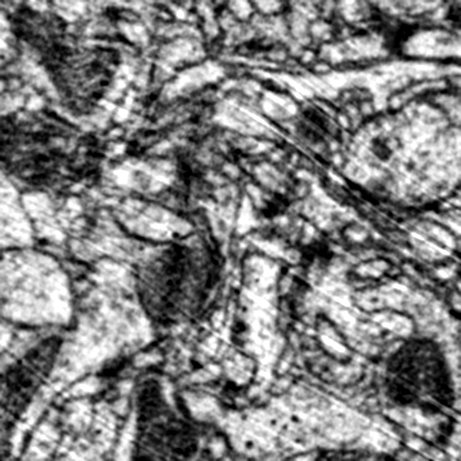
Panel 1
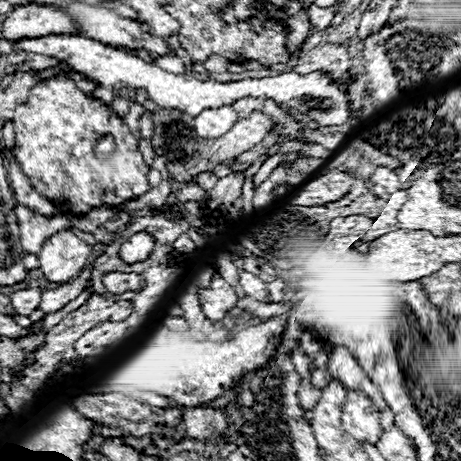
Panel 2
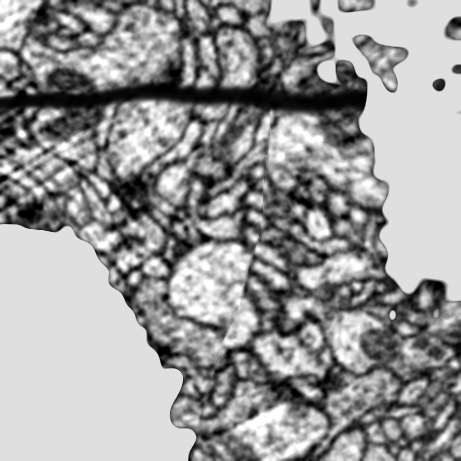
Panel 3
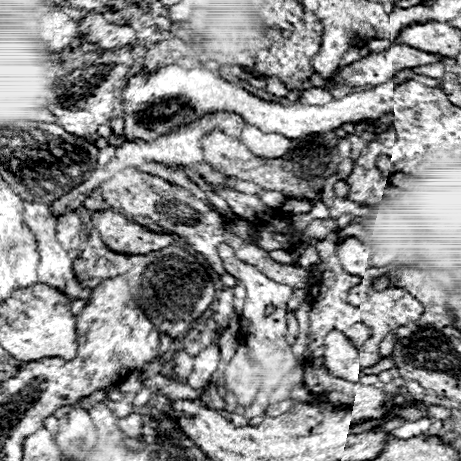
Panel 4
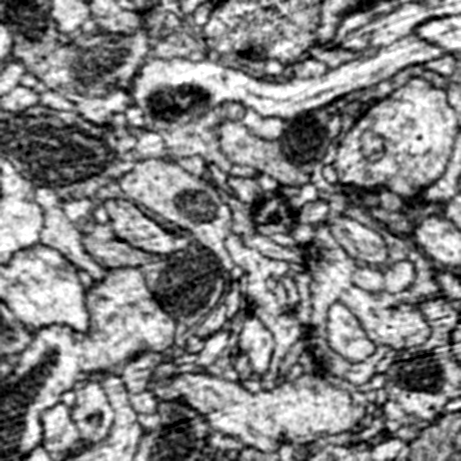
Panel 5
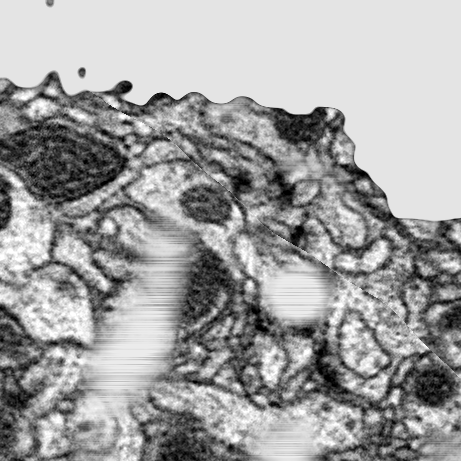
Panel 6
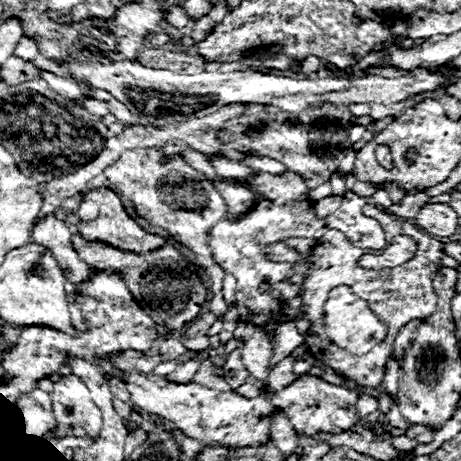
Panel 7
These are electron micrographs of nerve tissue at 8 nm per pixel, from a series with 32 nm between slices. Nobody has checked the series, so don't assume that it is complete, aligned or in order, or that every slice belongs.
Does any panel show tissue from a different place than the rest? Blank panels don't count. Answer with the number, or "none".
3

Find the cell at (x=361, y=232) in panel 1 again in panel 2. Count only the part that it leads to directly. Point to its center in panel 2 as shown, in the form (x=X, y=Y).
(x=137, y=249)

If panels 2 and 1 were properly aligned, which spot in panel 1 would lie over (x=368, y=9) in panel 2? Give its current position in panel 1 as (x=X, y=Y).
(x=135, y=17)

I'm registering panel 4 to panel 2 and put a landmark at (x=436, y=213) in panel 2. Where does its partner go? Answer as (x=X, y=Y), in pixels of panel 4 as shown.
(x=0, y=248)

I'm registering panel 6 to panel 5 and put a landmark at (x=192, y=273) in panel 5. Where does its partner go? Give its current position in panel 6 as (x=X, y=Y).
(x=195, y=277)

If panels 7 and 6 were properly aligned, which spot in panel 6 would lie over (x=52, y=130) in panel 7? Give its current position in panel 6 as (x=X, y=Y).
(x=67, y=157)

